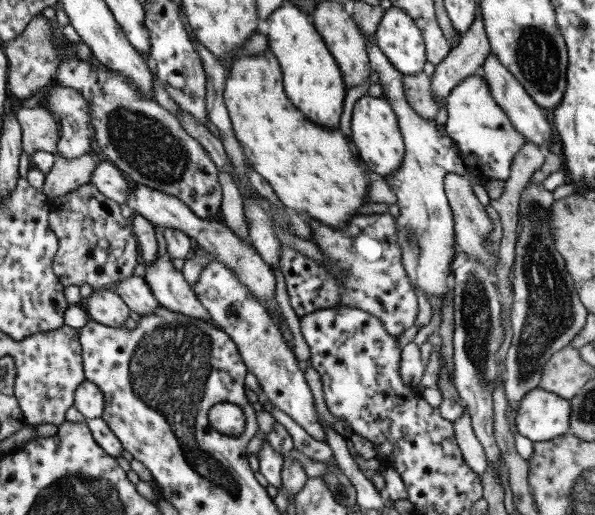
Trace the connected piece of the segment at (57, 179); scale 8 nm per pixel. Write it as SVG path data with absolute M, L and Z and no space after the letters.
M95 149L73 159L55 155L51 170L44 175L44 183L39 189L40 192L47 199L61 197L71 190L87 184L99 161L101 161L101 157L100 154L97 155Z

